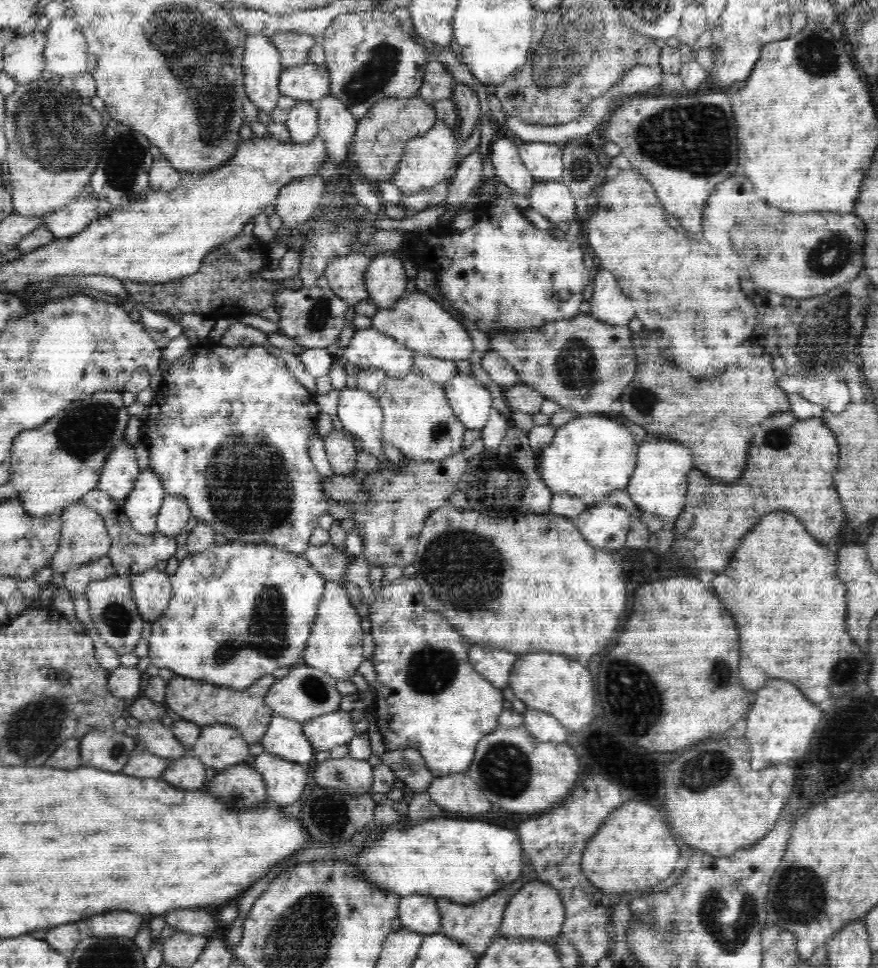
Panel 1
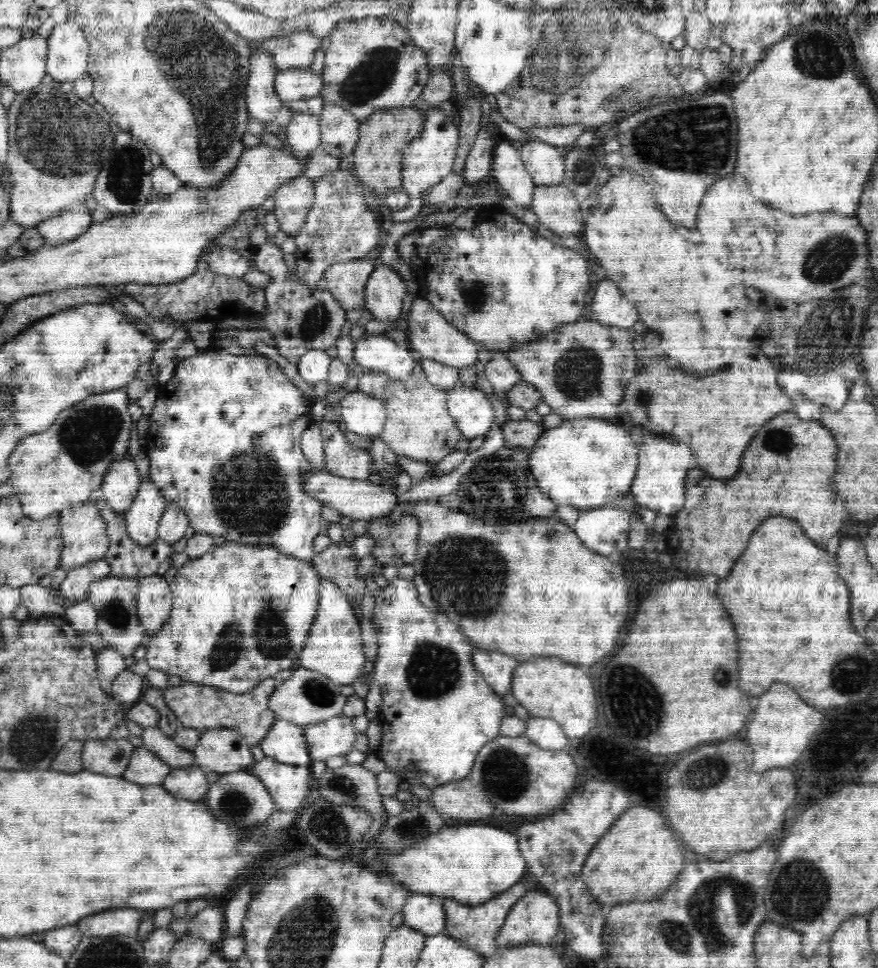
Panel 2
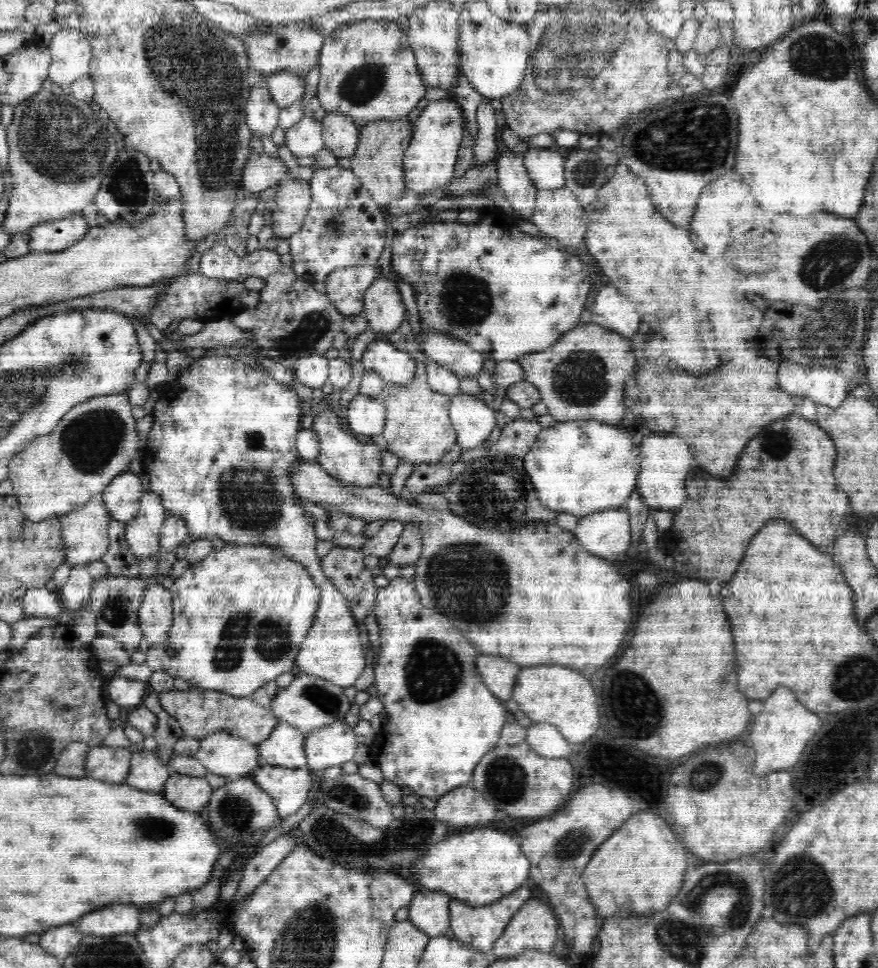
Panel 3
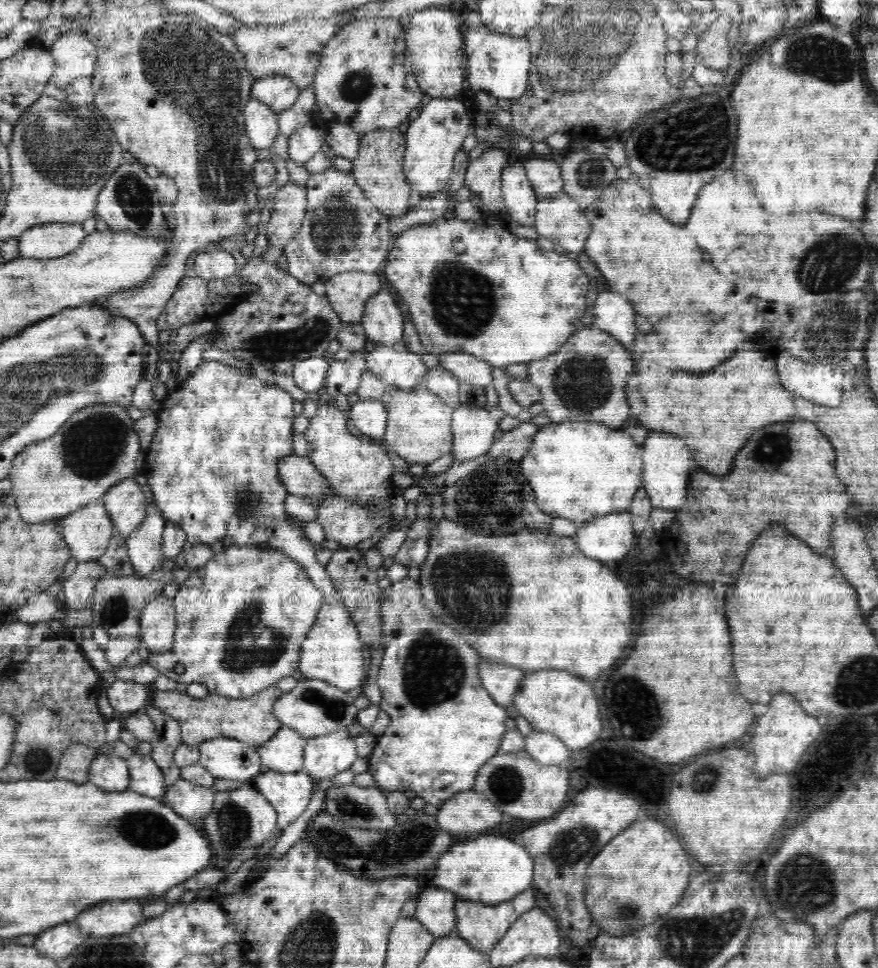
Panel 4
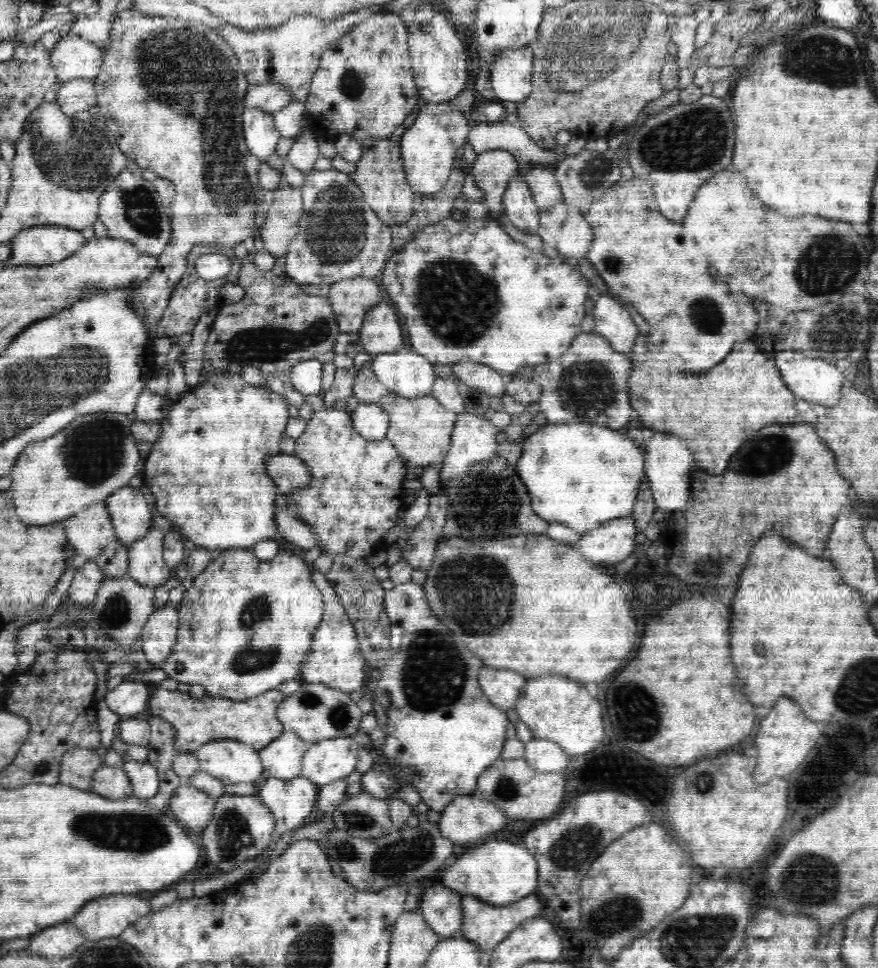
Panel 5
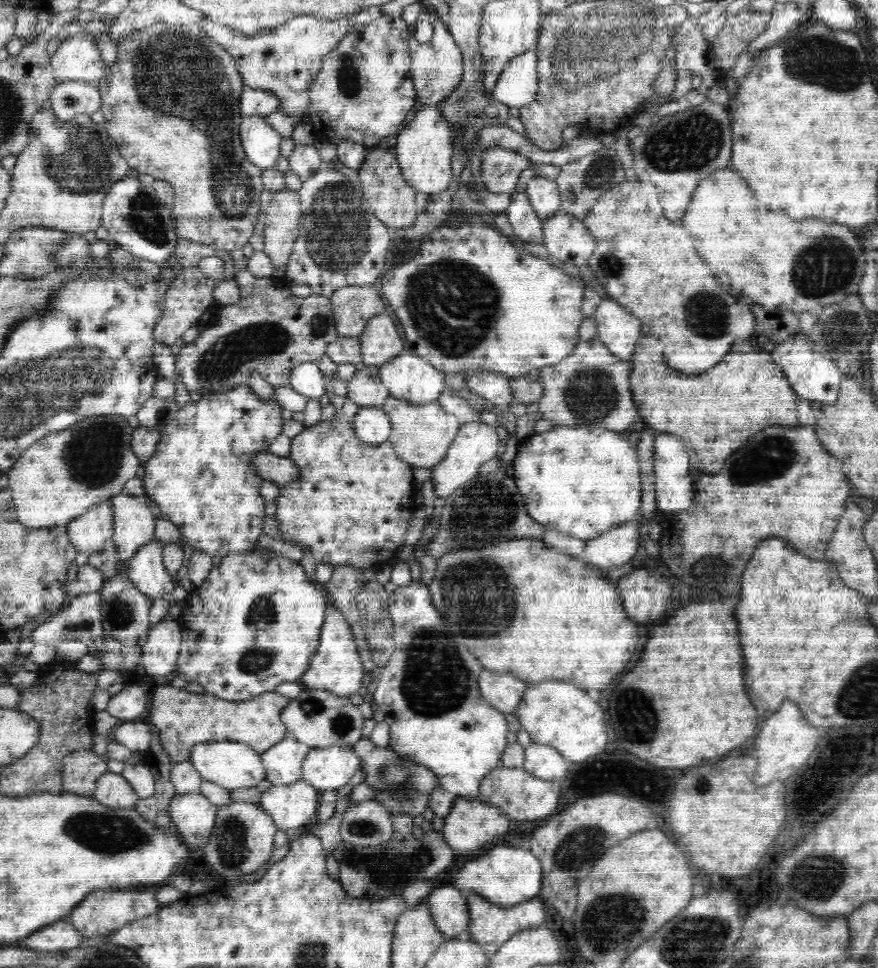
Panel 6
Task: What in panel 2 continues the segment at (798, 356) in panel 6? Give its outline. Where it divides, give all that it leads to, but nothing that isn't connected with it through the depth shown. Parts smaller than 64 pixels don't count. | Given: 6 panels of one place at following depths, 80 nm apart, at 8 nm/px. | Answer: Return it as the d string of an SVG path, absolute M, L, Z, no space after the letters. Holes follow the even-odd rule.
M786 369L778 374L778 384L789 397L804 395L806 398L826 405L833 411L840 410L849 401L849 386L840 376L830 374L808 374Z

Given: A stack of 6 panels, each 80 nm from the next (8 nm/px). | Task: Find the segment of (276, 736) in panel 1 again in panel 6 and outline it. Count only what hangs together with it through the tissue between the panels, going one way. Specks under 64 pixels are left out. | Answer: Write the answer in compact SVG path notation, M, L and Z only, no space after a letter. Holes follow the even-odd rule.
M287 732L282 740L261 754L266 780L271 785L292 785L303 780L304 759L310 750Z

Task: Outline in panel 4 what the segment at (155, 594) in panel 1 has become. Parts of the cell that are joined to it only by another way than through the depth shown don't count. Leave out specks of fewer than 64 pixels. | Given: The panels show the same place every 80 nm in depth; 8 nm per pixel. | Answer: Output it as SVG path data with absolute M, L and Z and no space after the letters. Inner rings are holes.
M163 592L152 596L140 616L140 641L152 652L166 652L174 642L176 628L175 608L172 599Z

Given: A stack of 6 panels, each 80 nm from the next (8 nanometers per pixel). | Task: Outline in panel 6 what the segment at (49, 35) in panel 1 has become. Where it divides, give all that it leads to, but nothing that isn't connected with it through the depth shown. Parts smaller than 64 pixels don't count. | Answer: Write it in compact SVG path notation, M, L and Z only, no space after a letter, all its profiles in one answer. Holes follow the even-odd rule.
M85 32L60 42L51 57L51 65L59 82L82 80L98 83L104 76L102 52L92 35Z

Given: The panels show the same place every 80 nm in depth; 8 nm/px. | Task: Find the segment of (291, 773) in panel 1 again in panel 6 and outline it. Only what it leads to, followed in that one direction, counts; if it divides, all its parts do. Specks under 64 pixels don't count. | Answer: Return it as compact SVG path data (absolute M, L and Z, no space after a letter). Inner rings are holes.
M304 780L292 785L272 785L262 794L261 808L274 820L278 830L300 828L317 816L322 792Z

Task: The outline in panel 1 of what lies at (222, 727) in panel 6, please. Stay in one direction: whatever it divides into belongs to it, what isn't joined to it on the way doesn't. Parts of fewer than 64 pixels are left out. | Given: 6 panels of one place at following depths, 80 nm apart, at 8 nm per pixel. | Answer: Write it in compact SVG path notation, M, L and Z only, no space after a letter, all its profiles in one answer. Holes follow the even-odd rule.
M265 673L248 688L228 688L206 680L177 676L165 685L165 704L182 720L204 727L210 724L230 724L239 729L248 744L261 742L275 712L266 704L265 696L276 682L272 673Z

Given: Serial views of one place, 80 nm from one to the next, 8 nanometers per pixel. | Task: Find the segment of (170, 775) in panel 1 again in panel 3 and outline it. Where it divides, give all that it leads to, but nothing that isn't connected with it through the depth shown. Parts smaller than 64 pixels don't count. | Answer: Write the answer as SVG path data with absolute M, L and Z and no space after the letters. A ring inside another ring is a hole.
M172 772L166 781L162 794L168 801L186 810L206 810L213 789L202 777L188 776L187 773Z

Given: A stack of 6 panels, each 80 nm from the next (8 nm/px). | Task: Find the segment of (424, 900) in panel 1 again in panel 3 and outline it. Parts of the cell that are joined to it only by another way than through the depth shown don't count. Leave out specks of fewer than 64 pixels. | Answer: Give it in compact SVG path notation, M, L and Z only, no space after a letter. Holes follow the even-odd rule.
M418 892L409 904L409 919L429 937L449 935L450 895L441 892Z

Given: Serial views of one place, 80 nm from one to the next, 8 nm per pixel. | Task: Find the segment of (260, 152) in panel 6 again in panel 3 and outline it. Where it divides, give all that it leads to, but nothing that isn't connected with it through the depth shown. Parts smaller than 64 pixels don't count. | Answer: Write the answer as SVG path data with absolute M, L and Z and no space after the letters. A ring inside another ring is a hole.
M256 73L253 75L249 98L245 106L248 128L254 138L272 136L272 132L279 126L280 107L272 98L267 81L268 74Z

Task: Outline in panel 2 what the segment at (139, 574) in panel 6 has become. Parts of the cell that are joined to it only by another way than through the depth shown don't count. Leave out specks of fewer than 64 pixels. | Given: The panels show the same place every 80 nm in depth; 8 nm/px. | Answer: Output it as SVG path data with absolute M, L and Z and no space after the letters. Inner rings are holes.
M148 479L140 482L140 488L125 515L127 533L138 544L152 544L156 538L158 522L164 514L165 498L159 488Z

